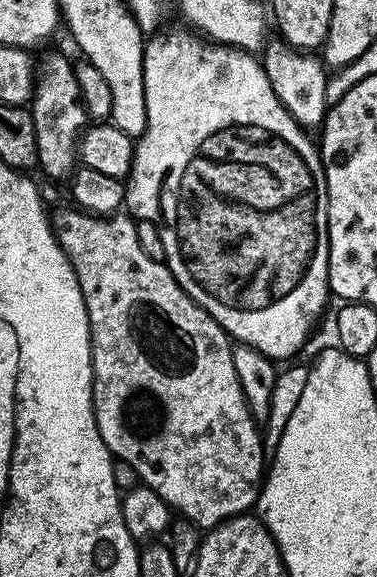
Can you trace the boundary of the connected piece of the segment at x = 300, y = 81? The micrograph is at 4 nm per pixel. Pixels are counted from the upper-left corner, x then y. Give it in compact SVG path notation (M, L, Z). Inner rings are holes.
M281 39L266 45L266 54L261 54L262 67L268 75L272 91L280 99L282 106L296 119L296 123L307 131L314 131L326 120L328 108L328 69L317 56L301 49L293 49Z

